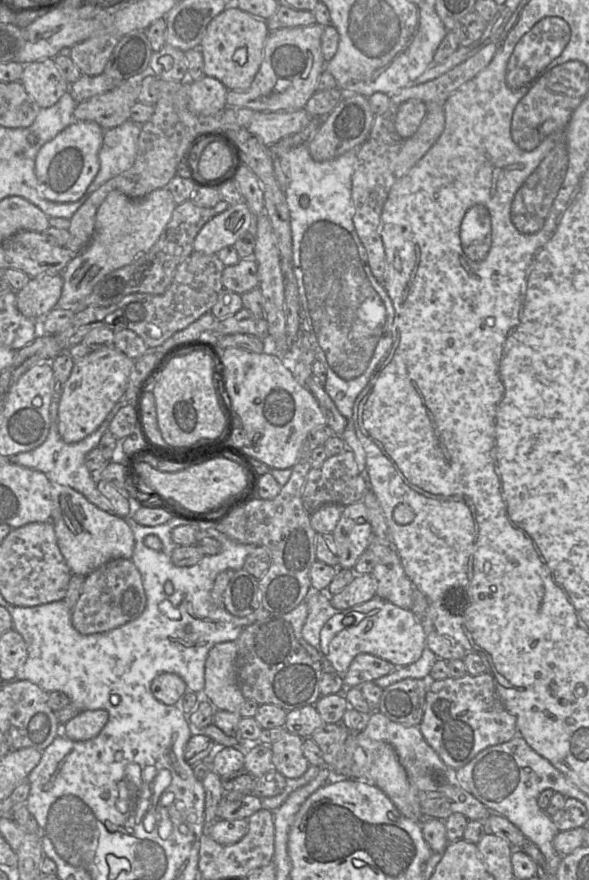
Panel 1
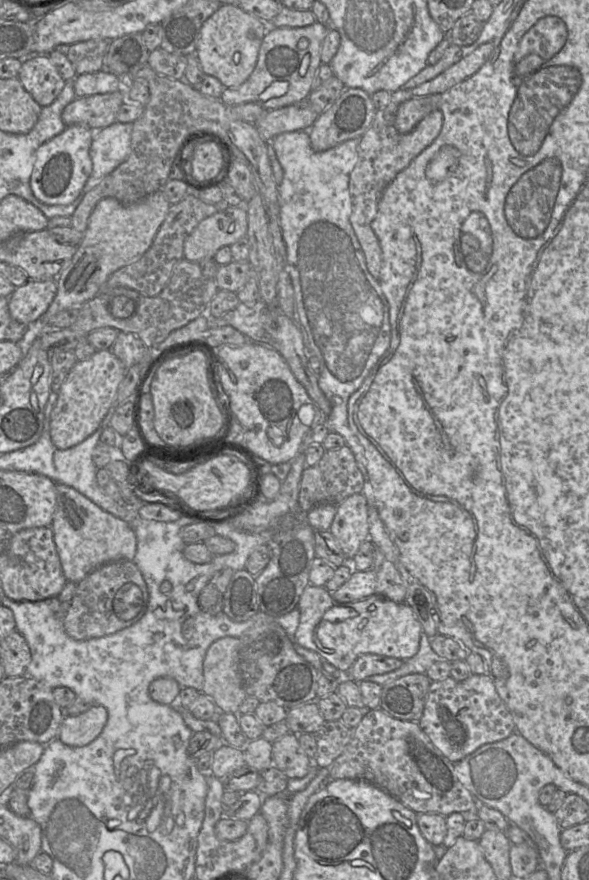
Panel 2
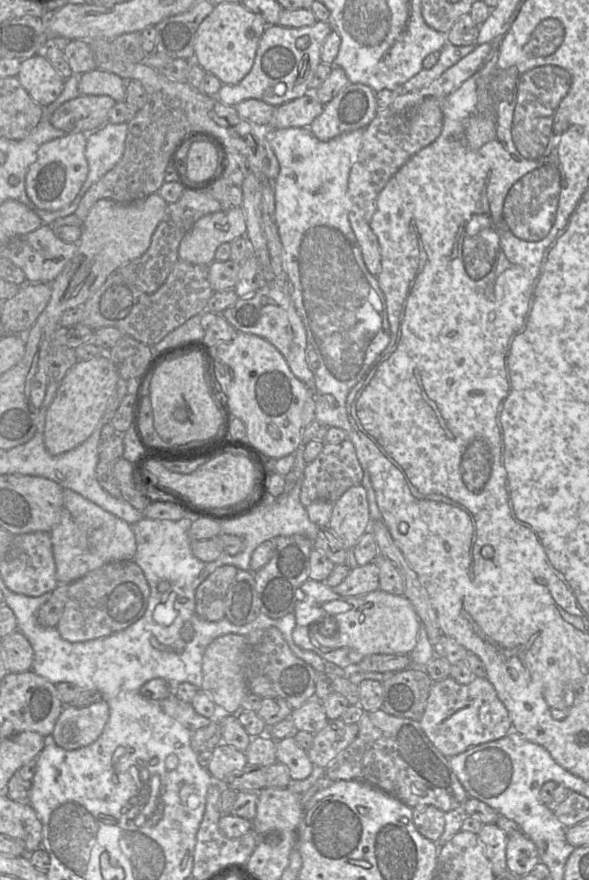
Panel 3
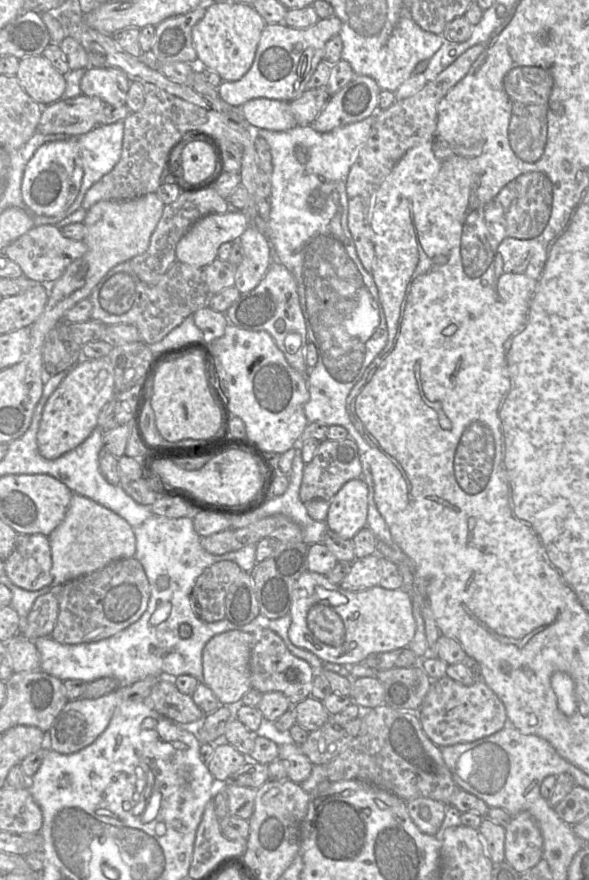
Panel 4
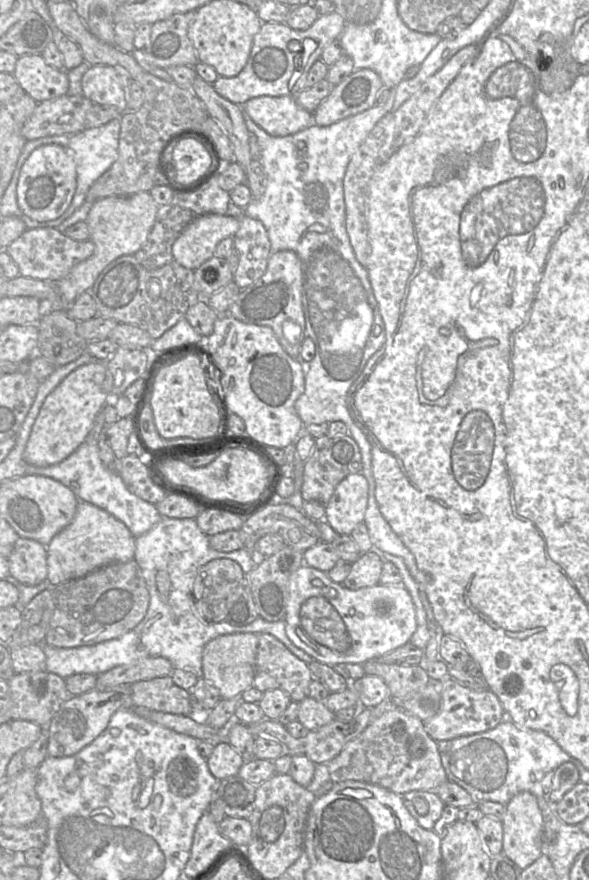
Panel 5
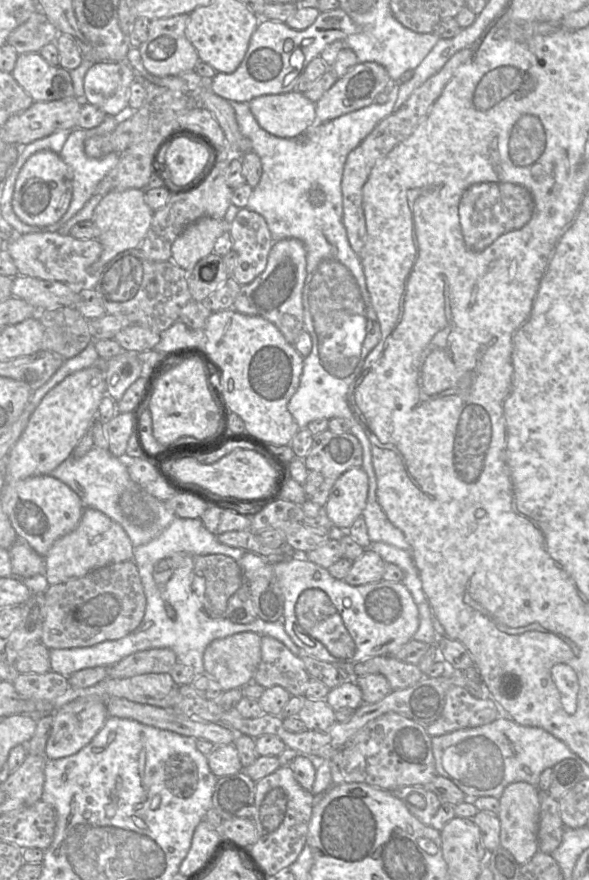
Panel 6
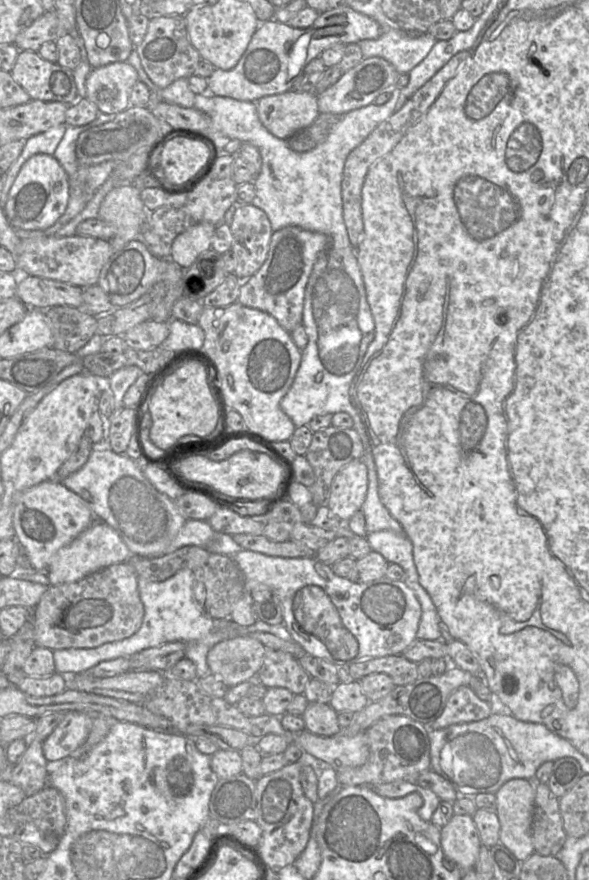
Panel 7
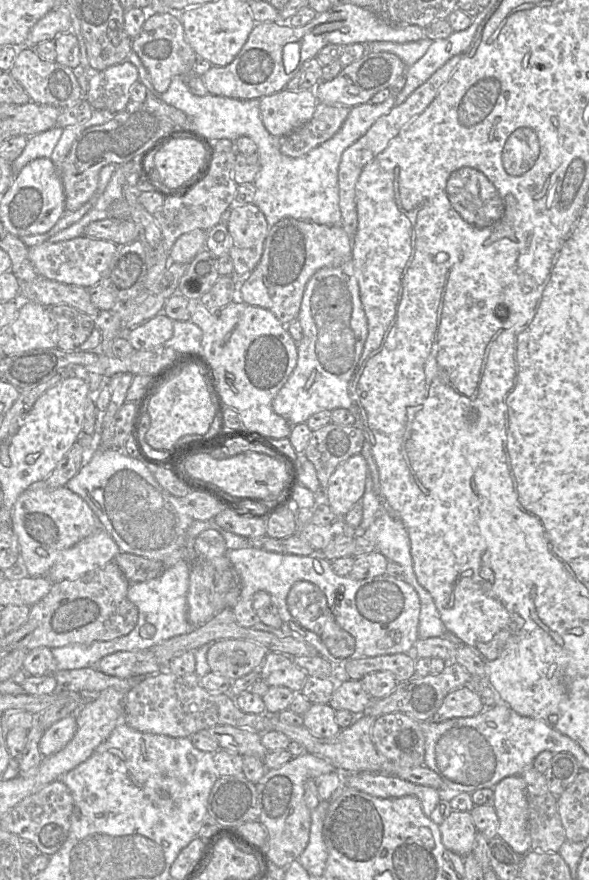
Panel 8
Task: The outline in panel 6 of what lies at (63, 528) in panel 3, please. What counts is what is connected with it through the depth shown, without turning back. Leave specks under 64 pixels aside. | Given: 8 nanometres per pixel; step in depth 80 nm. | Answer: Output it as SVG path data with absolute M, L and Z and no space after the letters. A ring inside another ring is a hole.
M86 507L76 528L59 538L49 549L44 575L49 585L83 577L92 570L109 564L133 560L134 546L123 527L104 513Z

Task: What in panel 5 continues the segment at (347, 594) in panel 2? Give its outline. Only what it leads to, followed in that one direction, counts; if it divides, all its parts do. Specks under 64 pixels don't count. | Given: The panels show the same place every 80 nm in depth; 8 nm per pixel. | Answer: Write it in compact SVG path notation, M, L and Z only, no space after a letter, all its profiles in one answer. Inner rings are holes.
M377 550L363 553L352 563L351 571L342 584L351 590L377 585L380 583L383 563L383 556Z

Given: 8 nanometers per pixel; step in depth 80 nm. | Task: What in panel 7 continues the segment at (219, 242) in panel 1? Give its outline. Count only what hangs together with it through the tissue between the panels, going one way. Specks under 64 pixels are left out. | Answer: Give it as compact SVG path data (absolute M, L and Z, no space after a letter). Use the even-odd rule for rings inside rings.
M201 222L179 234L172 243L170 259L183 269L190 267L201 253L211 249L216 226Z

